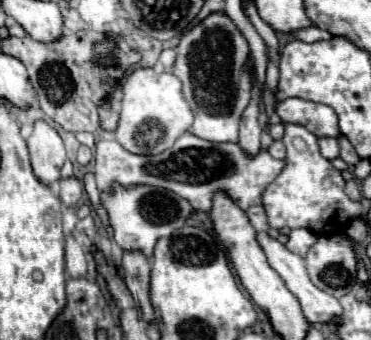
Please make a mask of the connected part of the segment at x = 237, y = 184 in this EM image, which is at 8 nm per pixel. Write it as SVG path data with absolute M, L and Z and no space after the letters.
M191 133L179 137L179 141L175 141L171 149L155 157L127 153L113 139L99 139L95 153L95 179L99 191L107 191L115 181L121 185L157 185L163 189L171 189L179 197L187 199L197 211L211 209L211 197L217 189L225 189L243 211L247 211L251 205L261 205L261 195L265 187L283 169L285 161L273 159L267 151L261 151L257 157L247 157L239 145L209 143Z

